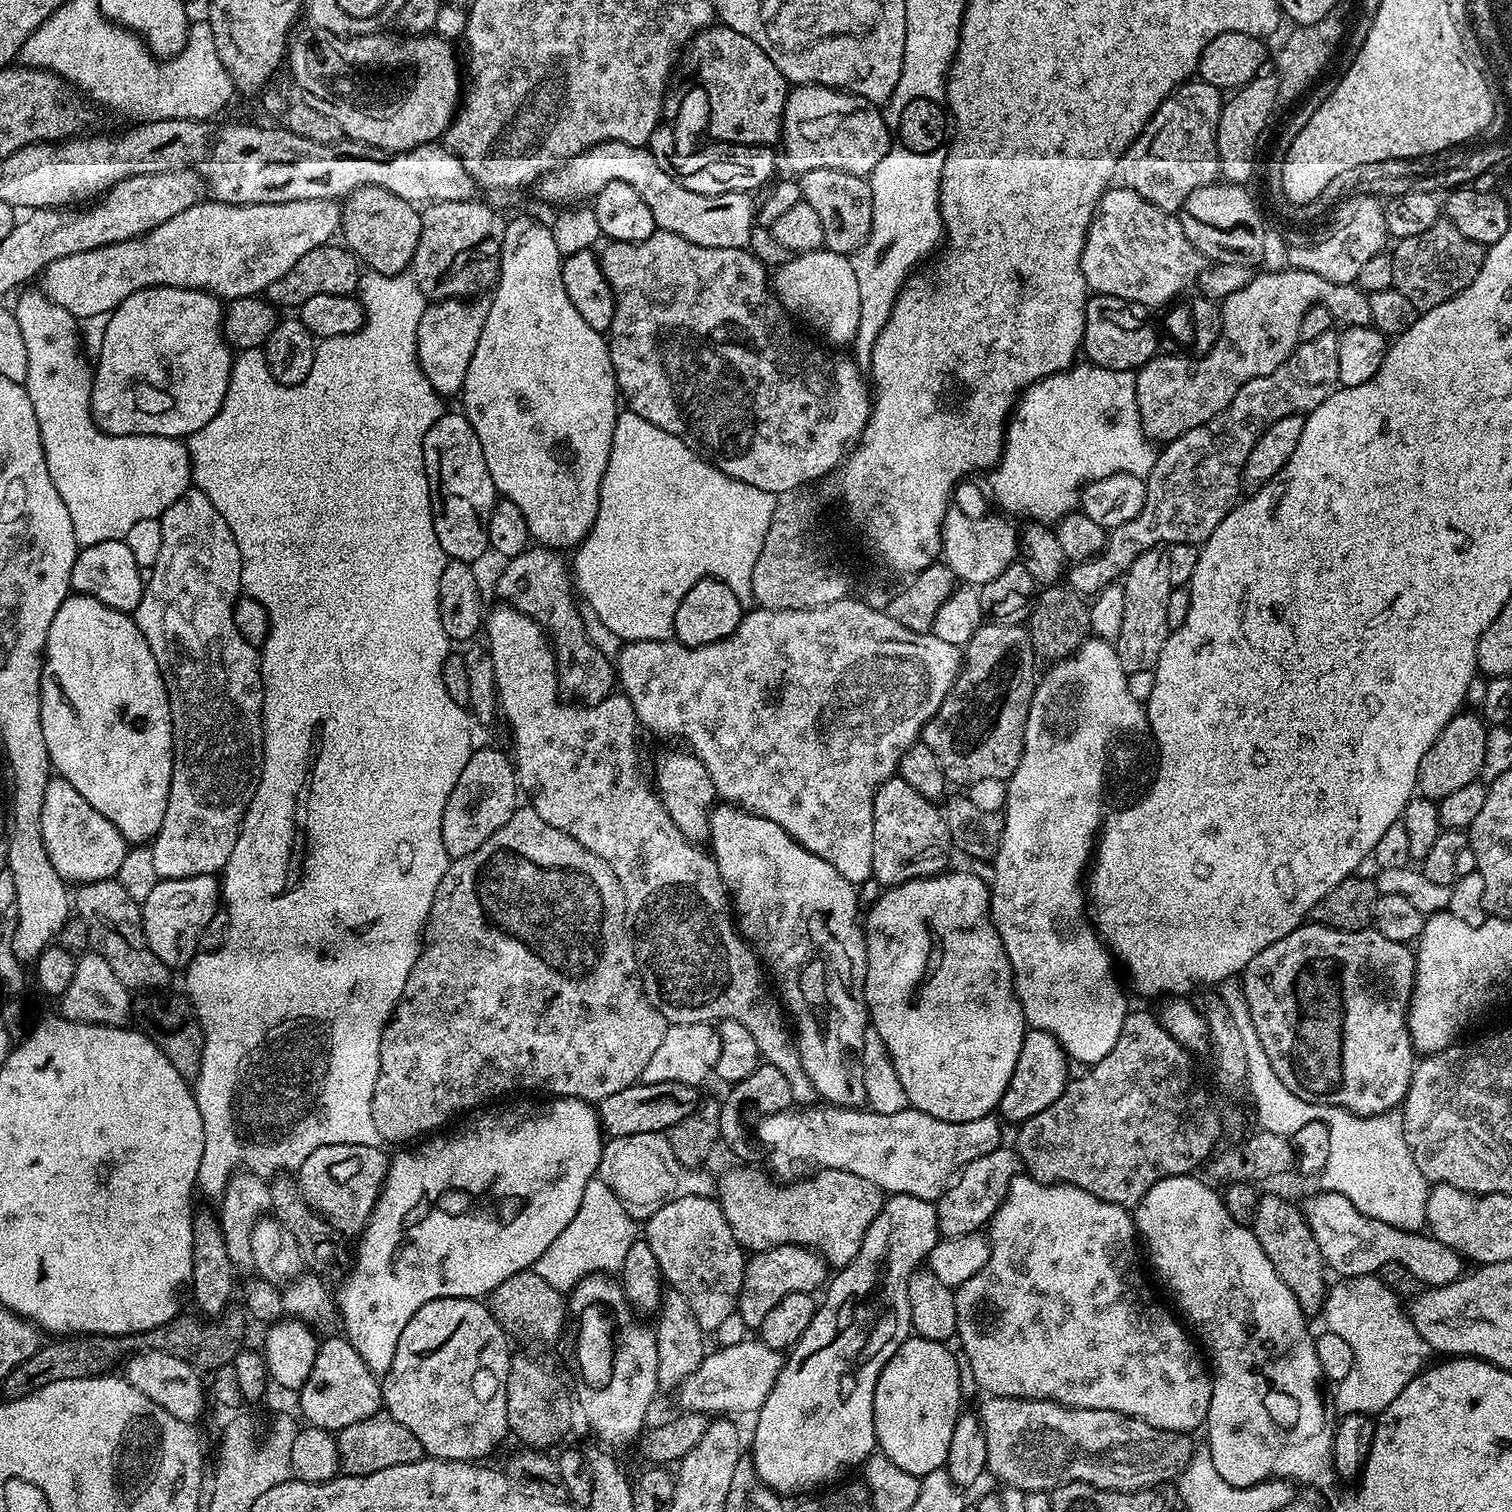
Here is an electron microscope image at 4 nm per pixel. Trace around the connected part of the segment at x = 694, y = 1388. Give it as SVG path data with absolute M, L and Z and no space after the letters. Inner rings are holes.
M758 1338L728 1344L717 1352L709 1351L704 1357L702 1366L698 1366L698 1370L694 1370L694 1374L686 1377L680 1385L678 1395L680 1395L681 1405L679 1407L686 1412L705 1414L759 1413L784 1362L785 1357L777 1349L766 1346Z

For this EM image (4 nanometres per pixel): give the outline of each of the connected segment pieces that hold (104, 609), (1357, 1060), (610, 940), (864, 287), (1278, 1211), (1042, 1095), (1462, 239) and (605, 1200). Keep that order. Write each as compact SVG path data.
M83 594L67 596L62 606L58 606L54 614L54 622L50 622L50 634L44 647L44 669L40 675L40 705L42 706L42 738L46 738L46 750L55 775L68 780L70 786L74 786L74 790L78 790L78 794L82 794L82 798L86 798L86 802L90 802L90 806L98 810L98 814L105 816L121 832L129 845L136 846L143 840L148 842L155 838L162 826L162 818L166 818L166 802L170 794L172 715L168 691L160 667L135 619L127 612L119 612L98 602L93 596Z
M1305 922L1290 934L1286 934L1286 938L1278 938L1278 942L1254 954L1252 961L1243 970L1242 979L1244 1000L1248 1004L1248 1013L1258 1034L1258 1042L1262 1042L1262 1050L1266 1050L1270 1066L1274 1074L1278 1074L1286 1090L1314 1105L1328 1104L1324 1106L1335 1106L1340 1110L1354 1112L1358 1116L1374 1116L1381 1112L1393 1111L1403 1105L1412 1081L1412 1069L1418 1063L1418 1053L1412 1047L1406 1015L1408 1003L1412 1001L1412 990L1416 987L1416 957L1409 945L1390 942L1390 938L1377 932L1375 927L1363 928L1357 932L1343 932L1337 928L1327 928L1319 922Z
M530 806L517 807L510 822L494 830L494 834L490 834L490 838L486 838L486 842L482 842L474 854L452 860L442 882L438 882L418 962L414 970L410 970L410 978L406 978L400 1003L396 1005L392 1019L384 1027L380 1039L380 1069L378 1082L374 1086L372 1113L381 1141L389 1140L392 1144L400 1144L403 1140L419 1141L443 1129L440 1127L447 1120L454 1119L459 1112L471 1113L484 1106L479 1104L503 1092L516 1092L519 1088L541 1088L548 1092L544 1094L552 1098L574 1096L578 1100L599 1102L637 1083L650 1058L666 1037L669 1022L644 995L644 983L636 968L632 935L628 933L625 914L624 891L608 863L598 858L598 854L586 850L586 846L579 844L570 834L554 830L554 826L542 822L542 818L538 818Z
M893 146L888 149L882 162L878 162L878 166L874 166L871 176L867 177L868 184L872 187L874 222L870 238L851 257L854 275L858 278L858 302L860 303L858 330L854 341L857 357L867 357L871 353L878 334L890 318L896 296L904 287L908 277L913 275L915 268L912 267L919 260L926 259L936 247L939 249L945 239L944 219L940 213L940 183L943 169L943 155L931 152L911 152L905 148Z
M1264 1194L1258 1202L1256 1220L1250 1227L1258 1238L1266 1258L1270 1258L1270 1266L1274 1266L1278 1278L1286 1282L1290 1294L1294 1294L1305 1317L1319 1317L1324 1306L1324 1299L1328 1297L1330 1280L1324 1277L1326 1265L1318 1250L1318 1242L1314 1242L1314 1234L1306 1222L1303 1211L1297 1205L1295 1208L1284 1196Z
M1029 1029L1025 1033L1014 1074L1000 1099L999 1113L1014 1121L1014 1124L1021 1124L1034 1114L1041 1113L1061 1097L1062 1090L1070 1079L1068 1064L1070 1065L1069 1057L1059 1040L1048 1031Z
M1440 218L1425 233L1395 241L1390 252L1392 287L1398 290L1398 294L1406 294L1406 298L1414 302L1417 313L1429 312L1434 310L1434 306L1442 306L1442 302L1450 302L1462 290L1466 290L1474 278L1478 278L1485 251L1485 245L1466 238L1458 226L1446 218Z
M593 1178L583 1191L578 1214L546 1248L546 1253L542 1254L542 1258L532 1268L550 1285L568 1292L575 1288L580 1280L592 1275L618 1272L625 1261L627 1251L636 1239L638 1239L637 1221L605 1183L599 1178Z

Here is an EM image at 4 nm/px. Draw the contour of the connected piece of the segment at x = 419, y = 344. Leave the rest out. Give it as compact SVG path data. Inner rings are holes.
M442 300L432 302L425 307L422 322L418 322L416 335L416 357L420 369L426 374L428 381L439 392L441 397L449 398L464 387L466 370L470 366L470 358L474 358L474 350L484 332L485 309L472 308L468 316L452 316L453 301Z

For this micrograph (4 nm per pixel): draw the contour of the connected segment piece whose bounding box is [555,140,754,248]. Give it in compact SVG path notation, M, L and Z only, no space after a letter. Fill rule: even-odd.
M607 140L570 158L555 173L564 188L592 188L598 190L610 182L626 182L642 194L642 202L650 206L657 229L673 232L698 246L715 248L748 248L754 225L753 197L747 192L726 194L694 194L676 181L665 165L659 164L647 147Z

